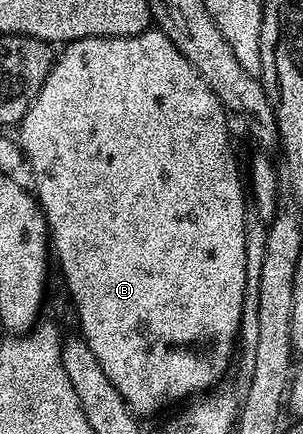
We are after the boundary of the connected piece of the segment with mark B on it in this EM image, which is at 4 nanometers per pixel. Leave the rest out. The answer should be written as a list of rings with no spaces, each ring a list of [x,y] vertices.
[[[149,29],[143,31],[140,35],[131,35],[121,39],[75,39],[73,43],[67,44],[61,51],[64,52],[61,55],[59,52],[55,56],[50,73],[46,77],[38,97],[28,106],[27,113],[24,114],[24,118],[18,124],[18,130],[20,130],[18,142],[21,149],[24,150],[27,166],[30,171],[32,167],[33,173],[36,174],[34,194],[40,204],[40,210],[44,212],[44,217],[48,220],[50,241],[54,246],[54,255],[55,258],[56,255],[60,258],[60,271],[64,274],[64,283],[68,286],[69,293],[72,294],[72,303],[76,306],[76,315],[80,318],[79,334],[90,345],[90,350],[94,352],[94,357],[98,357],[98,365],[102,365],[106,377],[110,377],[110,385],[114,385],[114,389],[118,389],[118,393],[122,393],[122,397],[128,402],[128,408],[137,417],[156,415],[163,407],[168,407],[171,403],[178,402],[179,399],[188,401],[193,397],[200,397],[205,393],[211,392],[215,388],[212,386],[227,373],[228,362],[231,359],[233,362],[234,348],[238,343],[242,305],[244,304],[244,294],[248,284],[246,281],[246,233],[244,232],[246,187],[242,182],[241,168],[240,171],[236,168],[236,155],[232,152],[232,139],[228,136],[229,116],[226,114],[223,105],[218,101],[218,97],[210,89],[210,85],[206,85],[206,81],[198,73],[198,69],[194,69],[194,65],[190,65],[190,61],[186,61],[186,57],[182,57],[182,53],[174,45],[174,41],[170,41],[170,37],[166,37],[164,32],[159,29]]]

